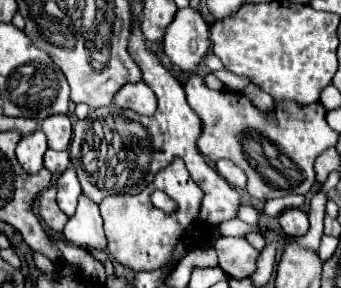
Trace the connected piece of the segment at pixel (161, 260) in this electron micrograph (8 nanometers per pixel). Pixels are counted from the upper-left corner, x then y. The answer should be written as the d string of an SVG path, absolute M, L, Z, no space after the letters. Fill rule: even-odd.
M174 160L172 164L168 164L168 168L162 168L162 172L154 176L154 182L148 184L136 196L106 196L100 202L100 214L104 220L104 232L110 254L132 270L164 270L164 268L172 270L174 250L178 244L182 244L186 238L194 242L206 242L210 236L210 230L204 224L198 224L200 198L202 198L200 186L190 178L182 160ZM152 190L166 192L178 204L178 208L166 214L164 210L152 206L150 202Z

